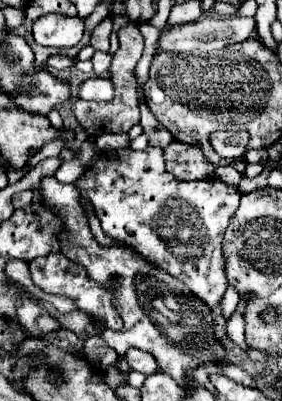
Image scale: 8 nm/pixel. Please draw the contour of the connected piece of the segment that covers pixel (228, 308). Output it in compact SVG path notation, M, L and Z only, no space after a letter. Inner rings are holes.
M228 288L226 294L224 294L224 298L222 298L222 316L224 316L226 322L232 318L234 310L236 310L236 306L238 306L238 300L240 300L238 292L236 292L234 288Z

